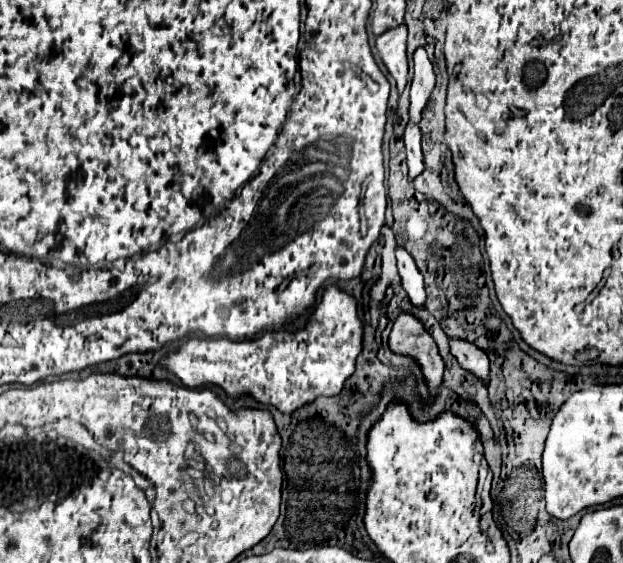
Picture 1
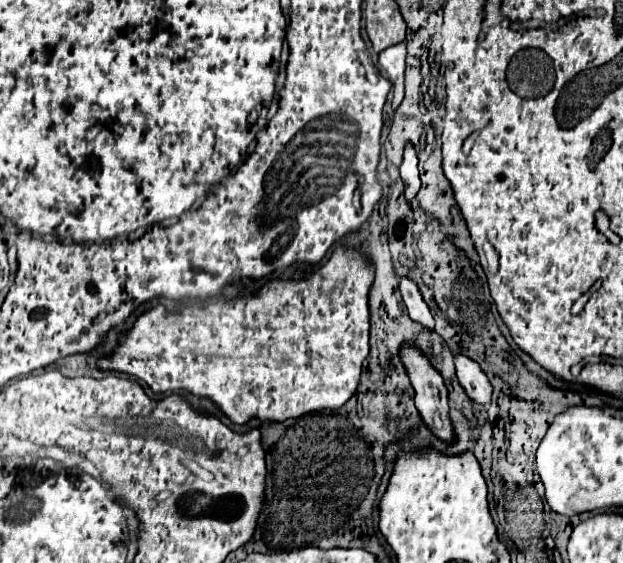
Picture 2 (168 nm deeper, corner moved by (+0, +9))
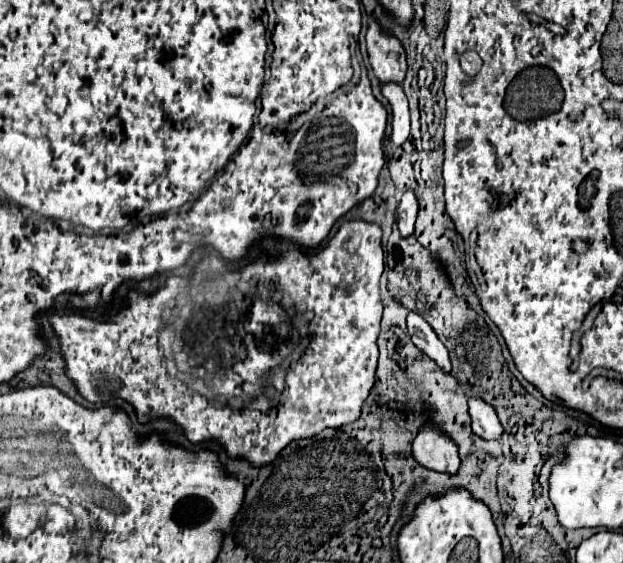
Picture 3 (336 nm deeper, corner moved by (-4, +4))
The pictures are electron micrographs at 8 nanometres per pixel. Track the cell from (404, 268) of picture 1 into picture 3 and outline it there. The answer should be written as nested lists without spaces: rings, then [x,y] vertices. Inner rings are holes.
[[[409,312],[409,316],[407,316],[407,330],[411,334],[411,340],[427,356],[431,356],[431,360],[435,360],[437,364],[441,364],[441,368],[445,368],[445,372],[451,370],[447,348],[443,346],[443,342],[435,334],[435,330],[427,324],[427,320],[419,312]]]

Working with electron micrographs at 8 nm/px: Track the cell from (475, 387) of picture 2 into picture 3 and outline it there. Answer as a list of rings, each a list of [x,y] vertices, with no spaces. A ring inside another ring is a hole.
[[[469,398],[469,414],[473,420],[473,432],[479,434],[485,440],[499,438],[503,432],[503,426],[499,424],[497,412],[491,404],[487,404],[481,398]]]

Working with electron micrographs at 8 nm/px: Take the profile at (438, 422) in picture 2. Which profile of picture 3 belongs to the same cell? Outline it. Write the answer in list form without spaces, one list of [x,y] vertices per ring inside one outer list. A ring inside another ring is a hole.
[[[427,420],[413,440],[413,456],[419,464],[437,472],[457,472],[459,470],[459,448],[453,438],[441,428],[441,424]]]

